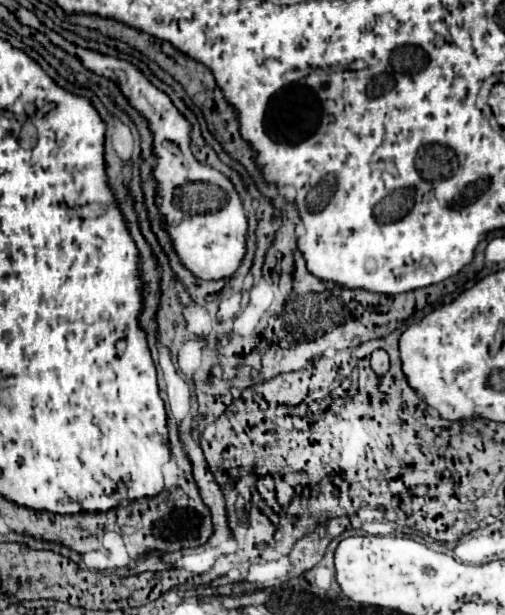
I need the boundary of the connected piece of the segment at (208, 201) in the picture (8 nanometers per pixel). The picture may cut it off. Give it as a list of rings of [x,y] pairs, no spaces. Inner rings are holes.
[[[20,20],[20,22],[34,30],[40,30],[66,52],[76,54],[88,70],[114,80],[120,86],[120,90],[126,94],[130,104],[138,112],[144,112],[148,120],[152,120],[152,132],[156,132],[156,152],[160,152],[160,168],[156,168],[154,172],[160,184],[158,206],[160,212],[166,216],[168,232],[172,234],[174,248],[180,260],[186,264],[188,270],[194,272],[194,276],[202,280],[218,280],[218,278],[232,276],[242,264],[242,258],[246,254],[248,218],[242,206],[242,198],[236,192],[234,184],[222,172],[200,164],[192,156],[190,122],[178,112],[172,98],[160,88],[156,88],[134,64],[122,58],[104,56],[96,50],[70,44],[54,30],[46,30],[46,26],[40,24],[38,20]]]

